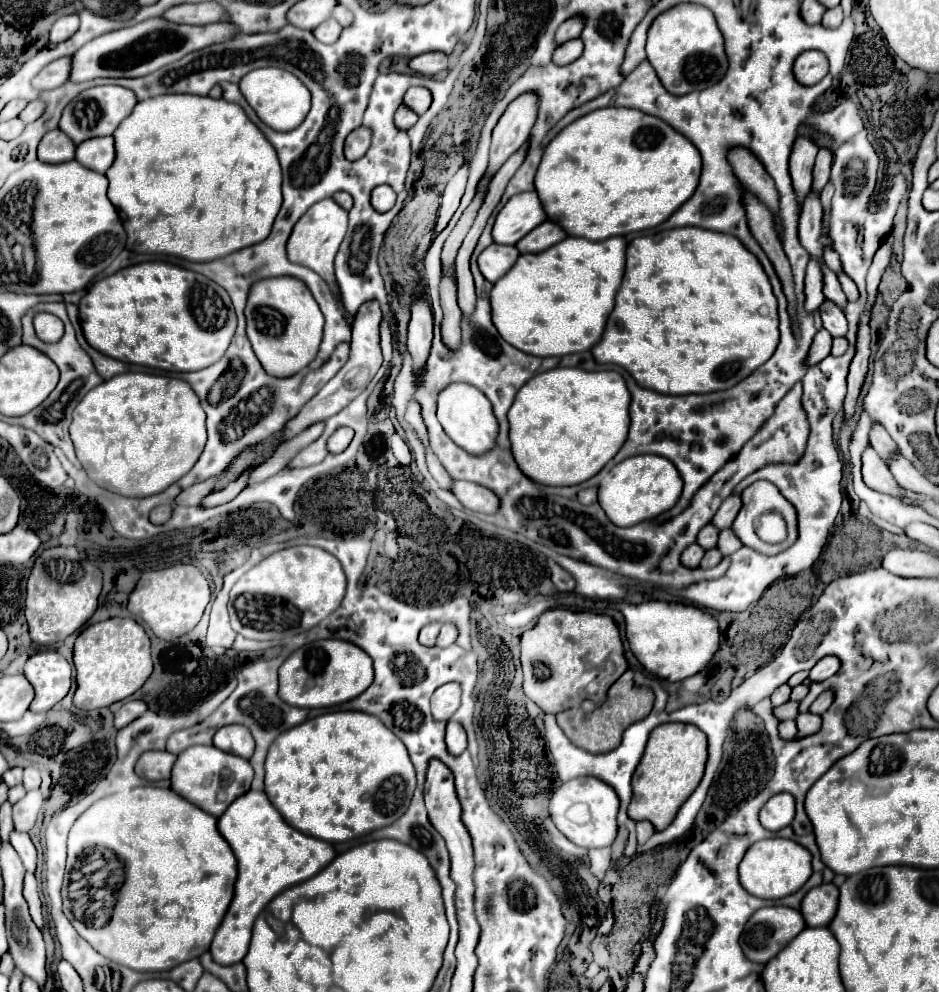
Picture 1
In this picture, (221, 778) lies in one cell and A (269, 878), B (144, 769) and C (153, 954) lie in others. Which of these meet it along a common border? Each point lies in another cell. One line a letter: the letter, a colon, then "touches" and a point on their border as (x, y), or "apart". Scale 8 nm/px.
A: touches (233, 801)
B: touches (172, 768)
C: touches (191, 802)

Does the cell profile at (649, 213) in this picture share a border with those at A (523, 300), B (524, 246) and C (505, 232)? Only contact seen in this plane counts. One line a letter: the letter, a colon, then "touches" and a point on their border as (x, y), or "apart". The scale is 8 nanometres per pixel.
A: touches (594, 240)
B: touches (558, 225)
C: touches (541, 204)

